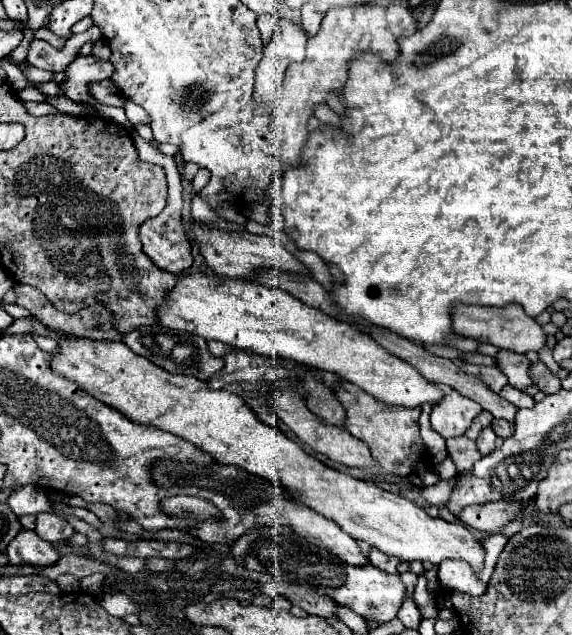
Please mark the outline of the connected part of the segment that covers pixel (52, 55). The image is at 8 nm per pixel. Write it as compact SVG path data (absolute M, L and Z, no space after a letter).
M93 25L91 29L87 29L85 33L79 35L71 35L65 43L65 47L59 51L53 45L49 45L47 41L41 39L33 39L29 45L29 53L27 53L27 61L39 69L47 69L47 71L65 71L67 65L77 57L79 49L83 43L95 43L101 39L101 31Z

